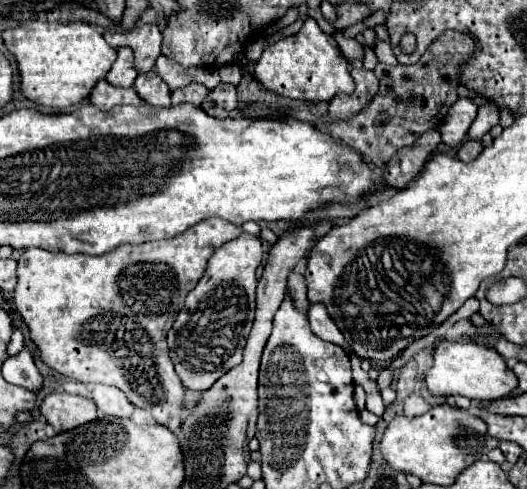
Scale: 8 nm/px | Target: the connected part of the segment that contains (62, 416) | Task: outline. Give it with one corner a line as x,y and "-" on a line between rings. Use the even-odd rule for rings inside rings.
51,393
41,403
41,415
57,433
71,431
83,423
97,419
97,407
93,399
69,395
69,393

